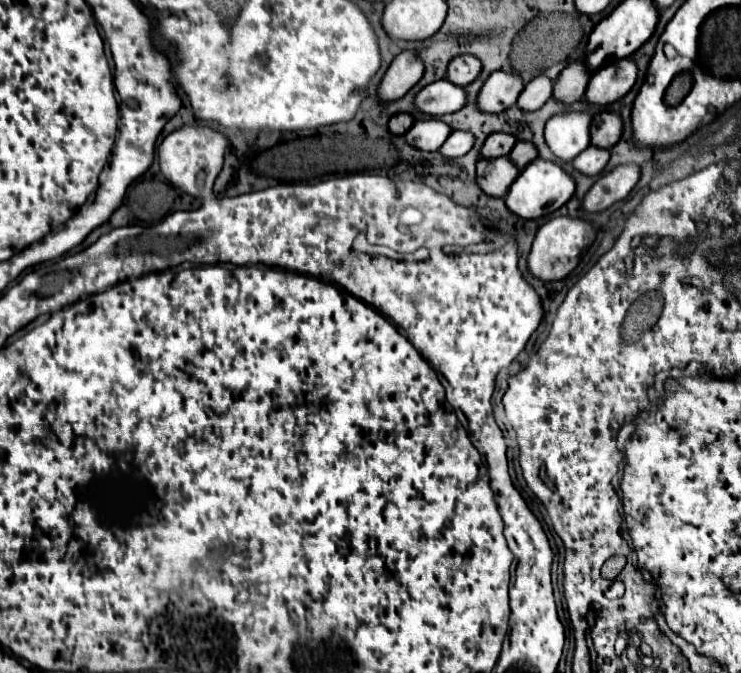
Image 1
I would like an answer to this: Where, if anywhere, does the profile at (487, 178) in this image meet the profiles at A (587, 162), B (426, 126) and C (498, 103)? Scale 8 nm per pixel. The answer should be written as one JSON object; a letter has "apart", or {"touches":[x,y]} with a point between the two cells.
{"A":"apart","B":"apart","C":"apart"}

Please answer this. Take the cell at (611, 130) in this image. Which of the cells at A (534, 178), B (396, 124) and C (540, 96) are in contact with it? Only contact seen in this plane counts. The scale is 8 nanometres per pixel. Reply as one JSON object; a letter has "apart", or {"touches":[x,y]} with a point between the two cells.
{"A":"apart","B":"apart","C":"apart"}

